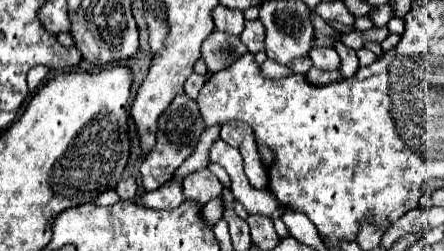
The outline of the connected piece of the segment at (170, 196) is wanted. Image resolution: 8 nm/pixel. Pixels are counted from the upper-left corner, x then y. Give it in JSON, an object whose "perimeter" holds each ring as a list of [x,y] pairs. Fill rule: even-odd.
{"perimeter":[[[167,182],[167,186],[161,186],[159,190],[147,192],[139,204],[147,206],[147,208],[157,208],[157,210],[171,210],[171,208],[179,208],[181,202],[185,200],[181,184],[179,182]]]}

